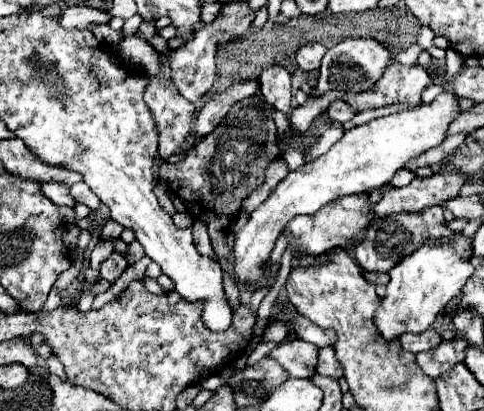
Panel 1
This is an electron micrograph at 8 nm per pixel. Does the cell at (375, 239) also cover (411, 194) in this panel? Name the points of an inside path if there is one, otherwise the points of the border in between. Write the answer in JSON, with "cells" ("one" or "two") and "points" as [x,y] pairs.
{"cells":"two","points":[[369,226],[372,226],[378,219],[385,219],[386,217],[398,216],[400,213],[416,214],[421,213],[424,209],[430,207],[443,206]]}

